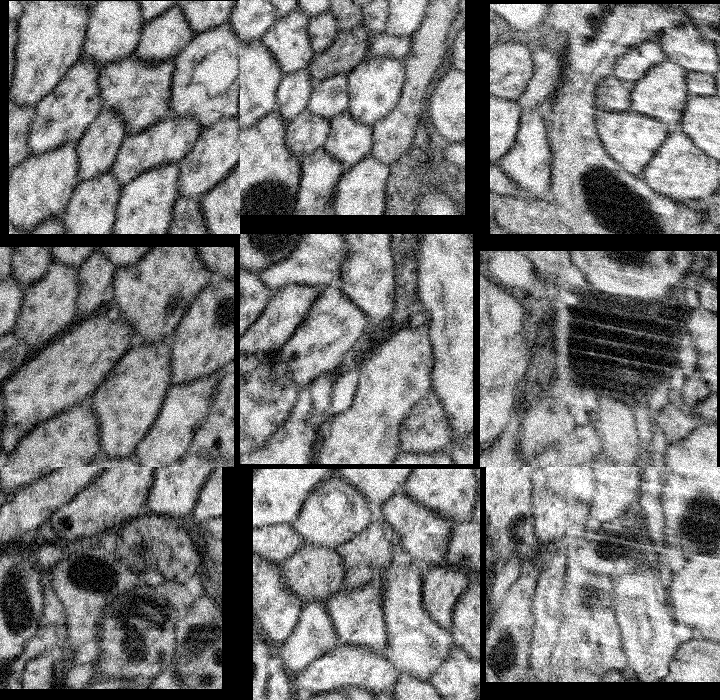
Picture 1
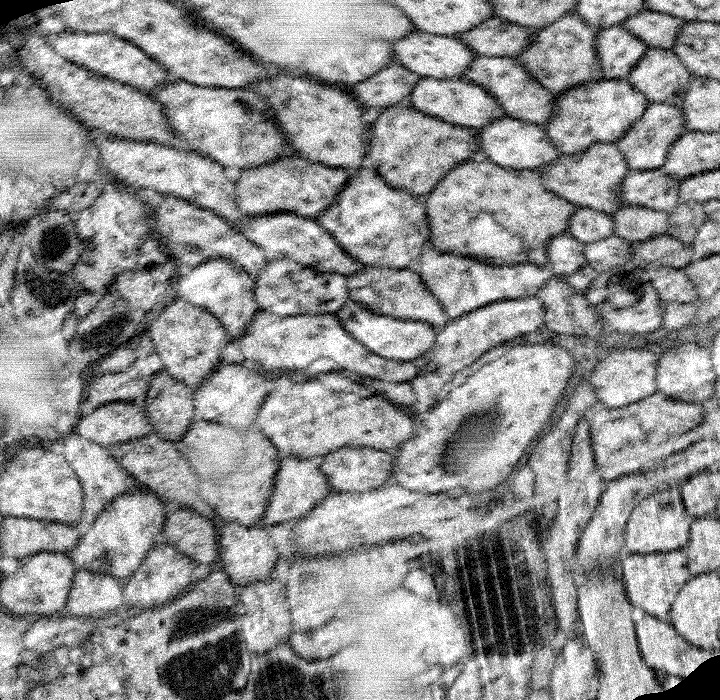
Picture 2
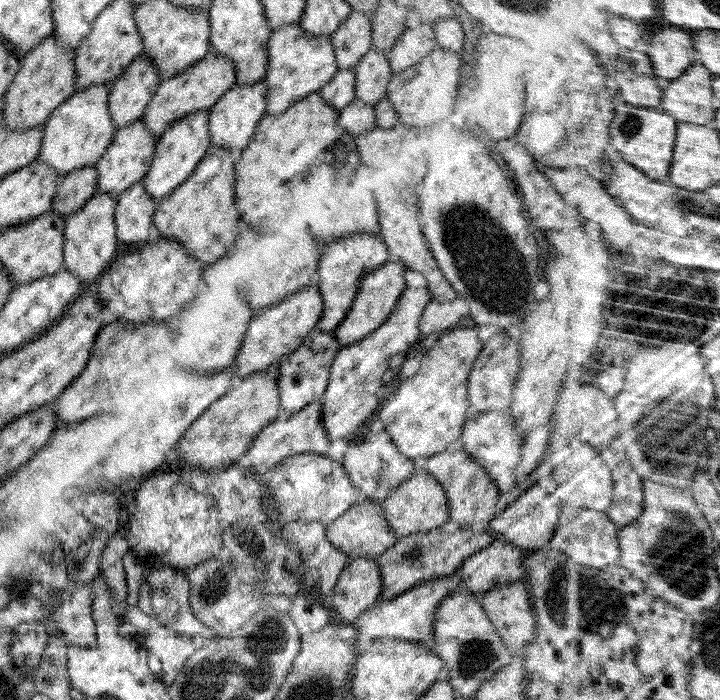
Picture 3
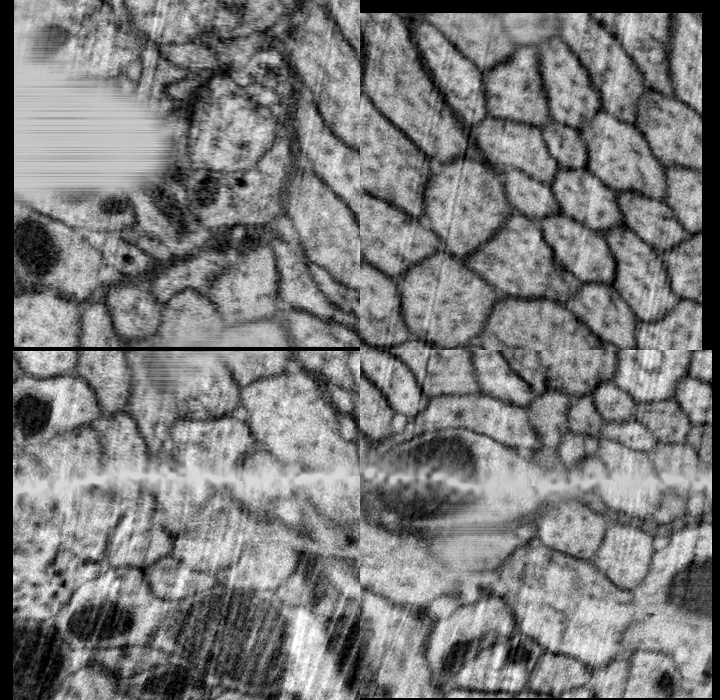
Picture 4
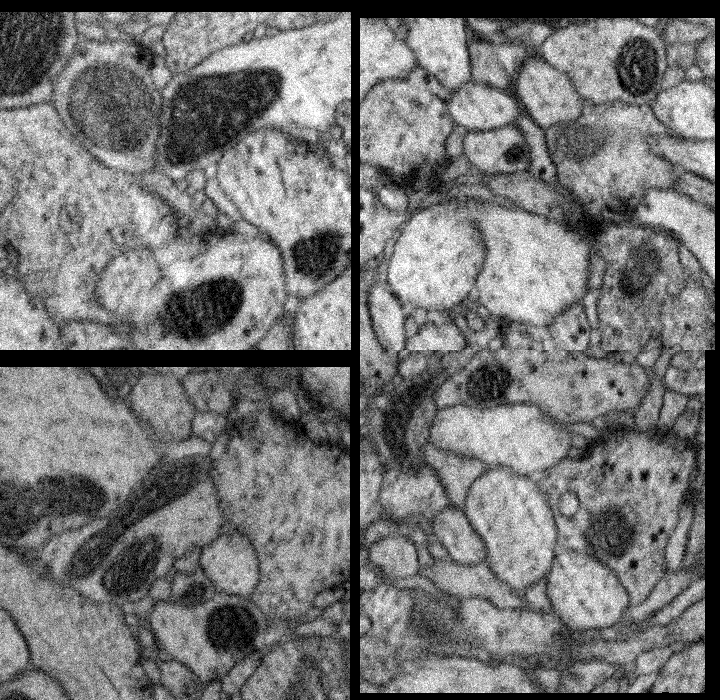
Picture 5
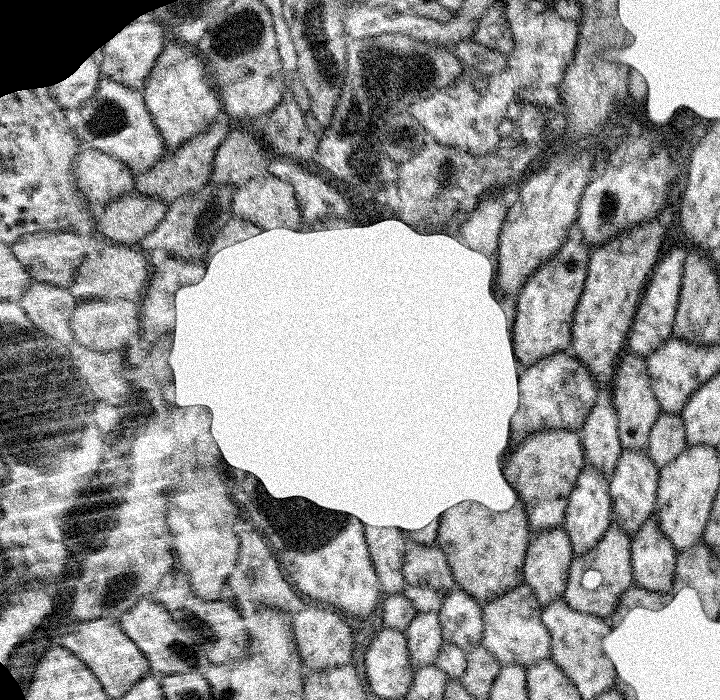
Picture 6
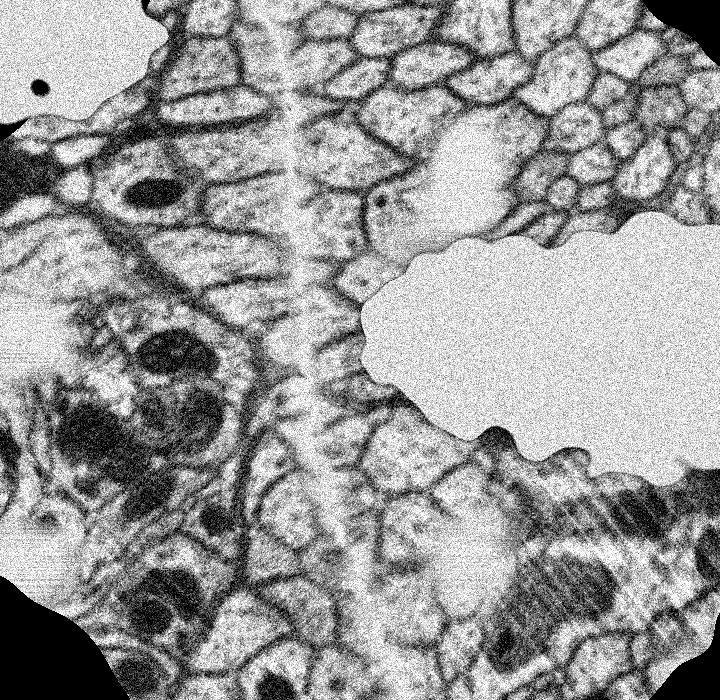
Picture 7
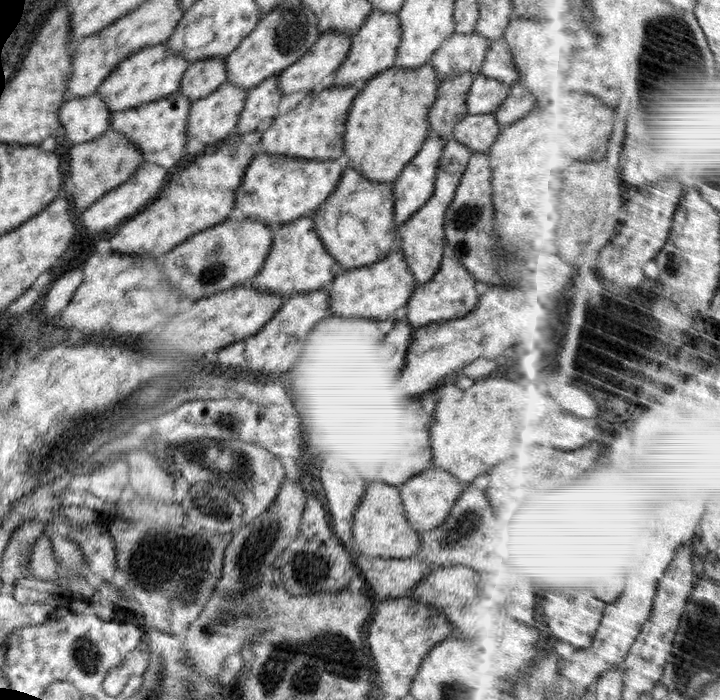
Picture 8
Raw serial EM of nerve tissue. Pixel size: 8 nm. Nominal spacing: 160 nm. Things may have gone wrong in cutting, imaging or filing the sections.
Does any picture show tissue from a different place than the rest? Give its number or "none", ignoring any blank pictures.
5

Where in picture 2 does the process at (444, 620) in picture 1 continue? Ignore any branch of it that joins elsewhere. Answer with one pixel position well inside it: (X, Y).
(192, 535)

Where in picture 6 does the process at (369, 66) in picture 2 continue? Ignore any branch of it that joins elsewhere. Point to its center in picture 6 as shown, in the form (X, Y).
(636, 408)

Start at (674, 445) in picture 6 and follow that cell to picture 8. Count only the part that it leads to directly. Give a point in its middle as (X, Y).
(203, 77)

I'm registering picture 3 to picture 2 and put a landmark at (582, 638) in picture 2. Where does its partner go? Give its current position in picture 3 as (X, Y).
(718, 248)

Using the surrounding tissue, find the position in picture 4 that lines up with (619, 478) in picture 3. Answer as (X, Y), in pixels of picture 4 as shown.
(201, 572)

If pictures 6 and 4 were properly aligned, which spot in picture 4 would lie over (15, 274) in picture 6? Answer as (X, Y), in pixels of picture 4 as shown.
(123, 590)

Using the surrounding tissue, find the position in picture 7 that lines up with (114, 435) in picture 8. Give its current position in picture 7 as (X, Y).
(110, 309)

